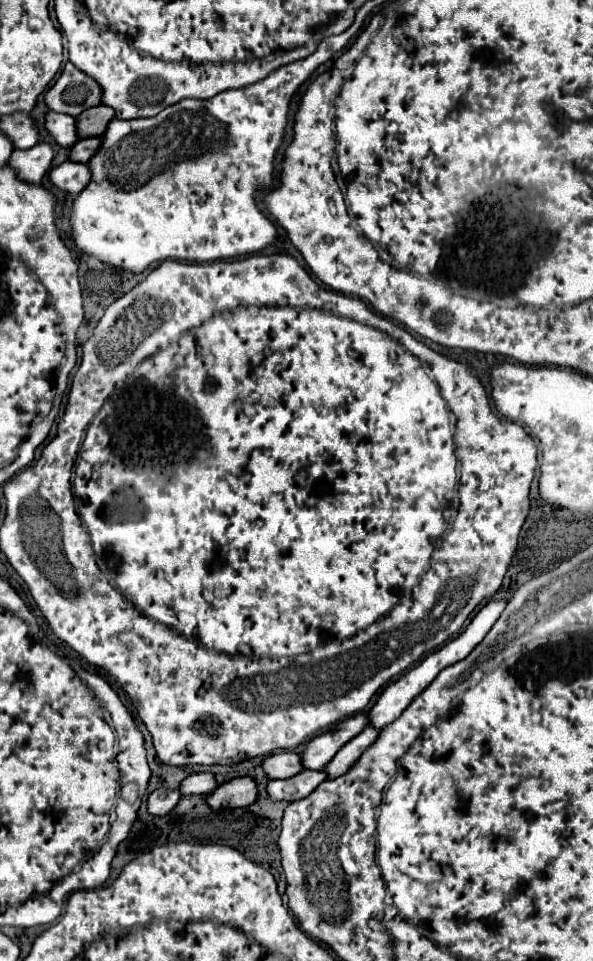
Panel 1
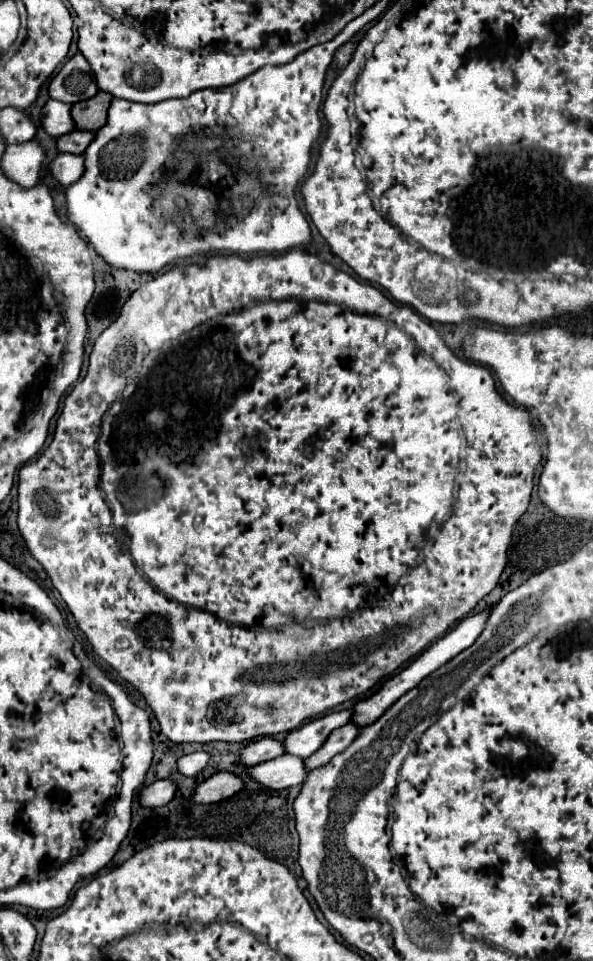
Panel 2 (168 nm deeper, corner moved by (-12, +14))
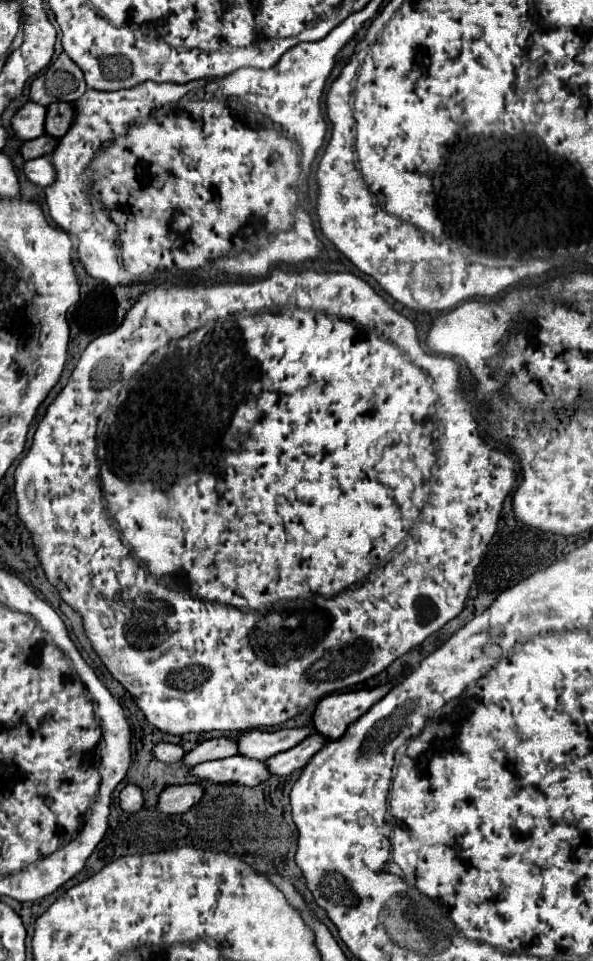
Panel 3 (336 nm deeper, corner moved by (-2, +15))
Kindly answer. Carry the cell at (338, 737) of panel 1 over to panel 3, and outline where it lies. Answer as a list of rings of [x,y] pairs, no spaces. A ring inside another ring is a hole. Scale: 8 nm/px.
[[[312,726],[286,728],[286,730],[276,730],[276,732],[264,732],[264,730],[242,732],[236,740],[238,754],[254,758],[254,760],[266,760],[278,752],[284,752],[296,746],[300,740],[304,740],[310,734],[312,734]]]

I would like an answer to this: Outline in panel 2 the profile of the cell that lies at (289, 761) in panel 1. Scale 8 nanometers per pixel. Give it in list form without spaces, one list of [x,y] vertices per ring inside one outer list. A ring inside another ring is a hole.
[[[264,737],[260,741],[254,741],[250,743],[242,753],[242,761],[246,765],[260,765],[260,763],[266,763],[266,761],[272,761],[280,755],[284,755],[286,749],[284,749],[284,743],[282,741],[276,741],[276,739],[270,739],[270,737]]]

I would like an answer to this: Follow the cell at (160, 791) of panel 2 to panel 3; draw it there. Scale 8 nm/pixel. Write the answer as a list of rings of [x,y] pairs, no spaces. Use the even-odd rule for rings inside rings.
[[[128,784],[122,792],[120,792],[120,808],[124,812],[138,812],[144,804],[144,798],[142,798],[142,790],[134,784]]]

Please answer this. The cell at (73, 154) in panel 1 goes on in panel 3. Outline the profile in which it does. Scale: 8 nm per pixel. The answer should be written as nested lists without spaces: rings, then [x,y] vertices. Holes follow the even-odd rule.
[[[40,136],[40,138],[34,138],[34,140],[28,140],[20,146],[20,154],[24,160],[30,160],[30,158],[40,158],[40,156],[46,156],[50,154],[54,148],[56,148],[58,140],[54,140],[52,136]]]

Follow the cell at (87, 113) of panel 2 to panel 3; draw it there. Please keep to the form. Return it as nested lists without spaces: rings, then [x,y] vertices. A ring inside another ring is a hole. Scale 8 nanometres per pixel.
[[[54,102],[48,106],[46,110],[46,124],[44,124],[44,132],[52,138],[62,138],[70,124],[72,124],[72,118],[74,118],[74,108],[72,104],[60,104],[60,102]]]

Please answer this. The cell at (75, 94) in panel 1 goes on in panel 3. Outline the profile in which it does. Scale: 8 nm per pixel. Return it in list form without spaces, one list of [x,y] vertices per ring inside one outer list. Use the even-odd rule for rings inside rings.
[[[62,52],[30,84],[30,100],[42,106],[52,102],[76,102],[86,92],[82,70]]]

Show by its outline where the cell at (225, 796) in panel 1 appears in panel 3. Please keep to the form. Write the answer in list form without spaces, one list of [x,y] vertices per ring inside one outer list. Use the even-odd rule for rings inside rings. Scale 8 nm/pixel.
[[[186,784],[186,786],[166,786],[162,794],[158,796],[156,810],[162,814],[182,814],[188,812],[200,798],[202,788],[198,784]]]

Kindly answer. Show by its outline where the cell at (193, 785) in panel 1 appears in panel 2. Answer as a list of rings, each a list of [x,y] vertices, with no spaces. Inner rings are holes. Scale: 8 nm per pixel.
[[[190,753],[178,759],[178,771],[186,777],[196,777],[198,773],[204,771],[204,767],[208,765],[210,755],[208,753]]]

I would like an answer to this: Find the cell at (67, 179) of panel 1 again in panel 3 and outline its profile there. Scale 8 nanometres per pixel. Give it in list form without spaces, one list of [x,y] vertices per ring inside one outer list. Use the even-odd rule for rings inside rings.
[[[48,156],[28,160],[28,162],[24,164],[24,174],[26,174],[26,178],[28,178],[32,184],[42,186],[42,188],[50,186],[50,184],[54,182],[54,176],[56,176],[56,172],[54,172],[52,162],[50,162]]]

